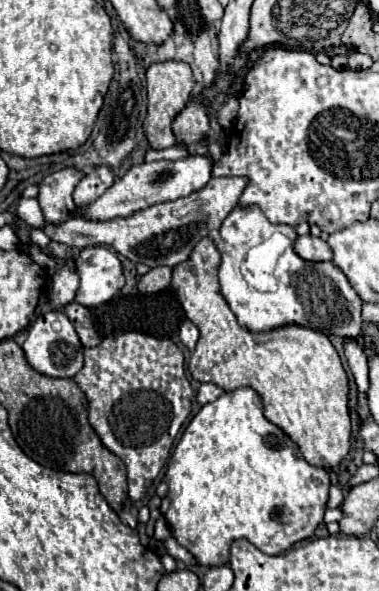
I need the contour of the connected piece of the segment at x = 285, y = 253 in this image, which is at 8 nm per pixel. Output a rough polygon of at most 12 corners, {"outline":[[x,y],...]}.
{"outline":[[258,206],[220,228],[242,328],[358,338],[362,300]]}

